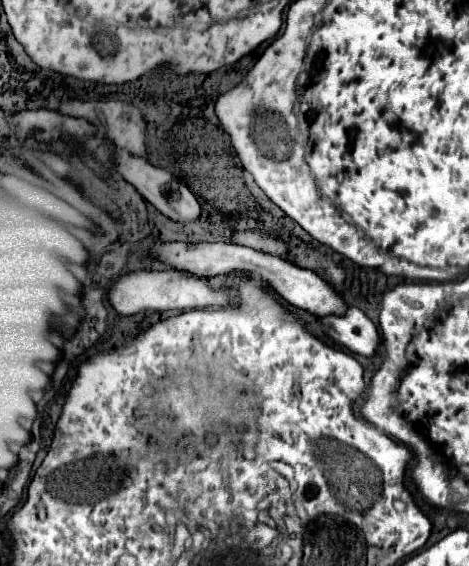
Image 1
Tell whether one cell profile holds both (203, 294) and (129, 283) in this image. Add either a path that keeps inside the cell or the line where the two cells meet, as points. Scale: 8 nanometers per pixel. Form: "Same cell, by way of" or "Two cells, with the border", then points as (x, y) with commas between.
Same cell, by way of (166, 287)

